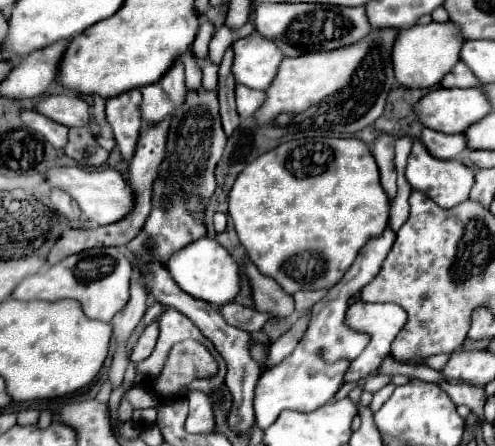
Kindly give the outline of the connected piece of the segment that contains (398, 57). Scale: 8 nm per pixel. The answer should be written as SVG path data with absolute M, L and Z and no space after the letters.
M431 21L429 25L413 25L409 29L403 29L393 47L393 67L397 81L405 87L417 89L425 89L439 83L459 61L463 43L465 37L461 33L461 27L453 21L445 23Z

